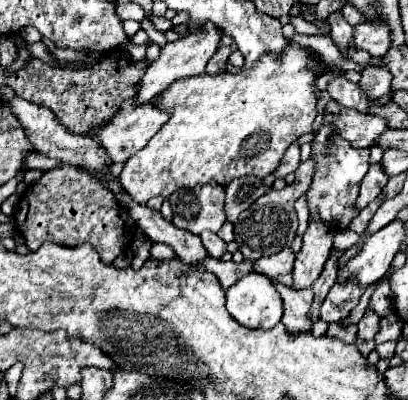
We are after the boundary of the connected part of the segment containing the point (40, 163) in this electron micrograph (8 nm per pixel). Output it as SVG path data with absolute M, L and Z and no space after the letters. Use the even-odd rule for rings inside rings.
M32 152L32 154L26 158L26 168L28 168L28 170L36 168L36 170L46 172L46 170L58 166L58 164L60 164L58 160L52 160L52 158L48 158L48 156L44 156L44 154L38 154L38 152Z

